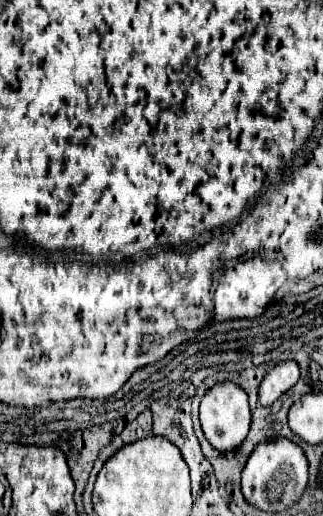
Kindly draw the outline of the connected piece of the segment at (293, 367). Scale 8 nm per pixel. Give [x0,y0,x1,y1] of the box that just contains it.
[259,360,299,408]

